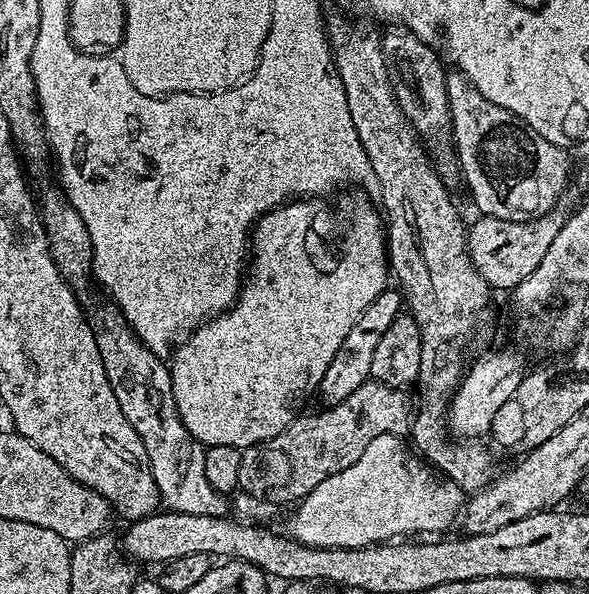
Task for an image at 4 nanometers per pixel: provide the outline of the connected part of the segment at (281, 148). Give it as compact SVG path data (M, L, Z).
M292 29L292 41L286 41L282 49L282 33L270 33L274 49L266 49L264 71L242 94L232 95L230 91L216 94L209 103L200 99L174 97L174 101L146 101L146 97L132 95L125 71L117 56L107 55L95 59L76 55L68 47L68 41L42 41L42 49L32 51L32 75L38 92L38 106L42 111L42 125L46 129L46 140L50 142L53 160L58 160L58 181L61 192L70 206L84 219L92 239L94 264L92 277L106 288L111 302L121 309L126 322L134 328L134 334L156 354L166 359L172 350L187 335L194 332L203 321L225 313L242 289L244 274L248 269L248 250L252 245L252 230L258 220L271 209L287 204L291 199L314 199L319 195L330 195L337 185L346 180L370 181L374 176L372 163L356 135L352 115L348 115L348 103L342 81L334 67L330 43L326 33L314 33L314 29Z

